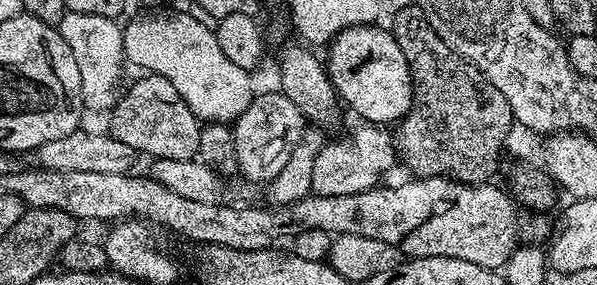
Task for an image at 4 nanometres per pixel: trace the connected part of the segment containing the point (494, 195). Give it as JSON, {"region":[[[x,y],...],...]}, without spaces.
{"region":[[[423,177],[423,217],[401,235],[400,252],[416,259],[449,257],[502,269],[521,243],[520,208],[506,190],[491,186],[490,182],[458,183],[455,179]]]}

